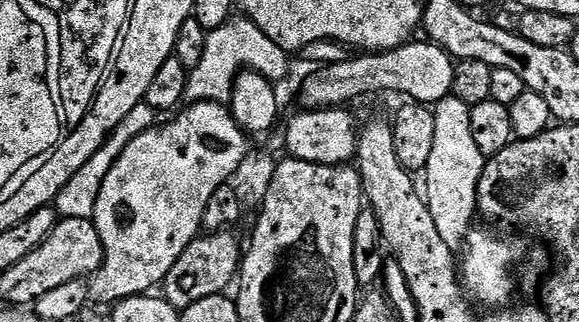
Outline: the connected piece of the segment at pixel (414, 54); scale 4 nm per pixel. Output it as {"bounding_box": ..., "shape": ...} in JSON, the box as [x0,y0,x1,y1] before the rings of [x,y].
{"bounding_box":[299,42,456,110],"shape":[[[408,42],[388,52],[351,54],[345,62],[319,66],[299,88],[299,105],[303,110],[341,108],[350,100],[359,100],[370,92],[396,92],[411,102],[436,102],[451,95],[456,61],[440,46],[430,42]]]}

